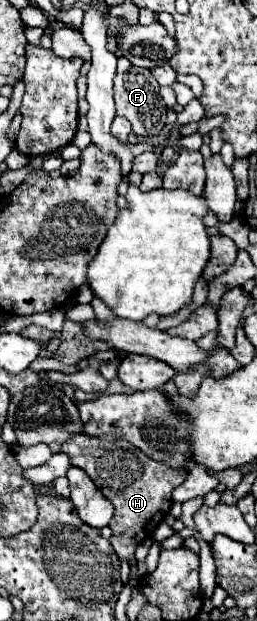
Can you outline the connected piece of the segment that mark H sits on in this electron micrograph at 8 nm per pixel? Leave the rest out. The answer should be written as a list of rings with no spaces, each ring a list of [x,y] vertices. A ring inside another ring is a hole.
[[[78,433],[62,443],[62,451],[68,453],[74,467],[84,469],[94,485],[114,505],[114,517],[110,521],[110,543],[120,559],[134,559],[134,549],[144,539],[152,537],[152,531],[168,515],[172,507],[172,491],[186,479],[186,469],[170,469],[166,463],[146,457],[138,447],[128,441],[98,441],[98,437],[86,437]]]

